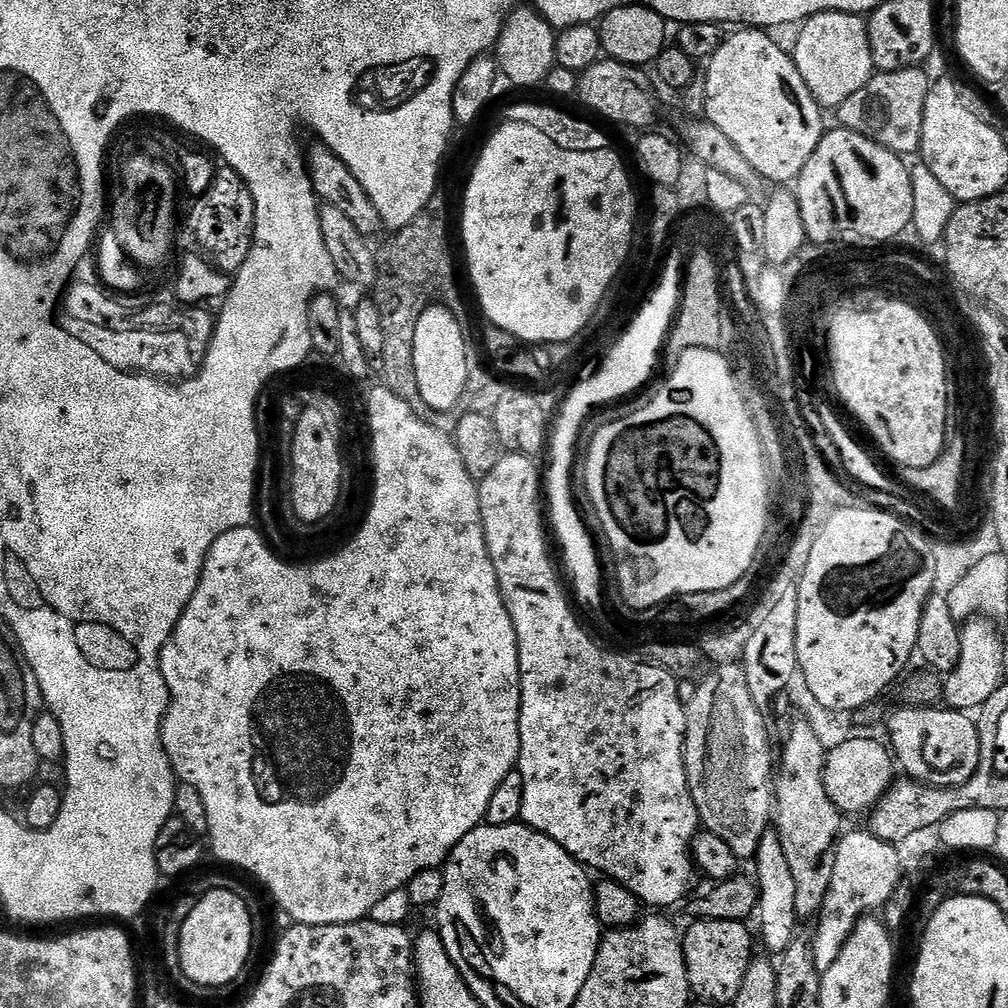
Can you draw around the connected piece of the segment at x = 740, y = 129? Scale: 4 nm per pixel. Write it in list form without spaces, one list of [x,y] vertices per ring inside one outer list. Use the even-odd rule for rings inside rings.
[[[741,27],[733,36],[725,35],[718,50],[706,60],[703,69],[706,78],[706,110],[704,116],[707,123],[718,126],[738,150],[742,150],[746,162],[758,170],[765,181],[773,180],[776,186],[788,186],[803,172],[811,156],[818,150],[818,144],[826,133],[824,126],[825,113],[819,102],[810,94],[806,82],[802,82],[802,74],[798,74],[798,66],[787,51],[783,52],[767,31],[759,28]]]

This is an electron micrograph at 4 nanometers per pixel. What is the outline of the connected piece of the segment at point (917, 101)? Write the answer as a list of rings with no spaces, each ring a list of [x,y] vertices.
[[[923,67],[903,68],[893,72],[877,71],[866,82],[866,86],[862,86],[862,90],[850,94],[850,98],[846,98],[846,102],[840,104],[838,109],[838,115],[840,115],[839,127],[848,128],[850,131],[865,135],[866,138],[880,143],[886,150],[890,150],[903,158],[910,157],[911,152],[919,153],[920,143],[922,142],[922,122],[926,114],[926,98],[930,87],[930,79],[928,80],[924,71]]]

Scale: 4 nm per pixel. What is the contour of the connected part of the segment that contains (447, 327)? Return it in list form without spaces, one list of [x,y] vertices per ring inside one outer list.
[[[440,303],[426,309],[418,318],[414,330],[414,374],[418,374],[418,390],[422,392],[422,402],[434,410],[450,410],[459,405],[460,399],[466,396],[467,352],[470,344],[464,341],[465,325],[456,320],[450,309]]]

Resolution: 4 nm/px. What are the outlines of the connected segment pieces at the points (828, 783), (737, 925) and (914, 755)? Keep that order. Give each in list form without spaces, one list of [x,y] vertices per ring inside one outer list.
[[[860,736],[857,740],[842,741],[833,752],[831,749],[825,755],[824,785],[826,794],[830,794],[830,802],[834,802],[834,806],[841,814],[864,811],[867,813],[876,807],[876,803],[892,787],[894,756],[885,745],[884,748],[878,741],[867,740],[866,737]]]
[[[699,919],[689,924],[688,933],[683,933],[682,943],[693,997],[708,1004],[731,1006],[734,998],[738,998],[738,990],[742,990],[742,978],[746,978],[746,970],[754,959],[749,925],[745,921]]]
[[[940,706],[904,708],[900,712],[889,718],[888,736],[892,739],[891,751],[899,767],[900,764],[904,767],[905,777],[933,788],[957,788],[978,770],[980,730],[971,715],[945,710]]]

